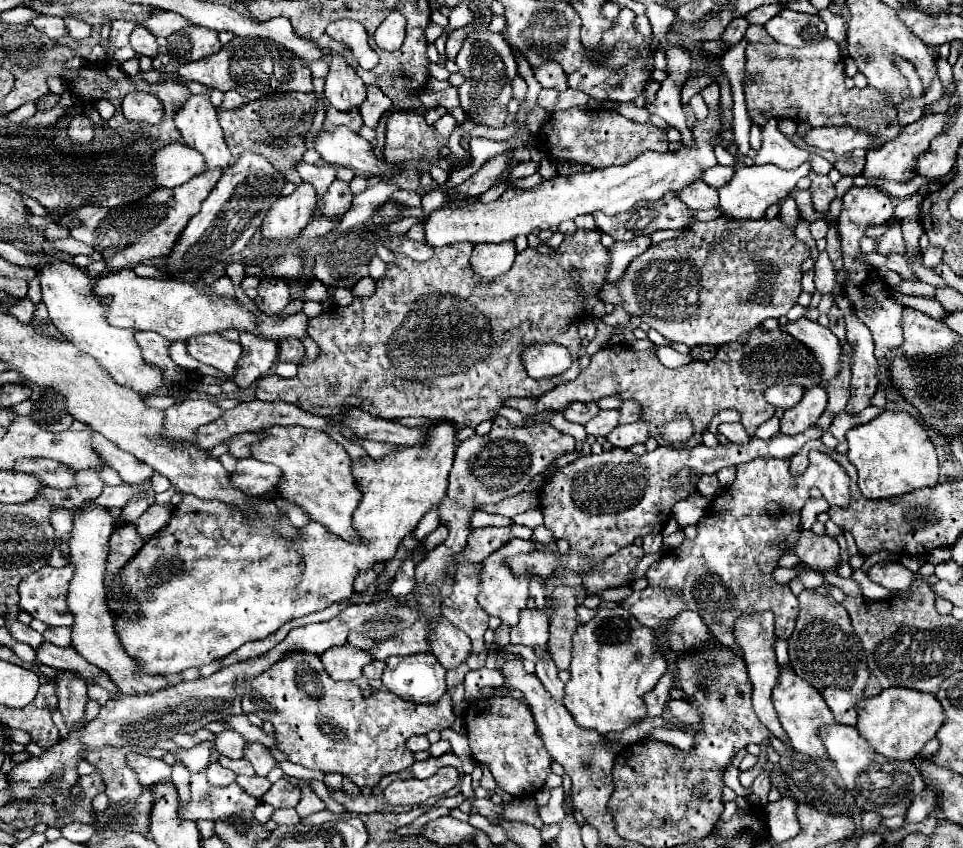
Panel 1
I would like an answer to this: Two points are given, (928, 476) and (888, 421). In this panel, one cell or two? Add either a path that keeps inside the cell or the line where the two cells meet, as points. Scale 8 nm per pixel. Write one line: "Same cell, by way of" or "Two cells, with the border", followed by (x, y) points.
Same cell, by way of (907, 462)

